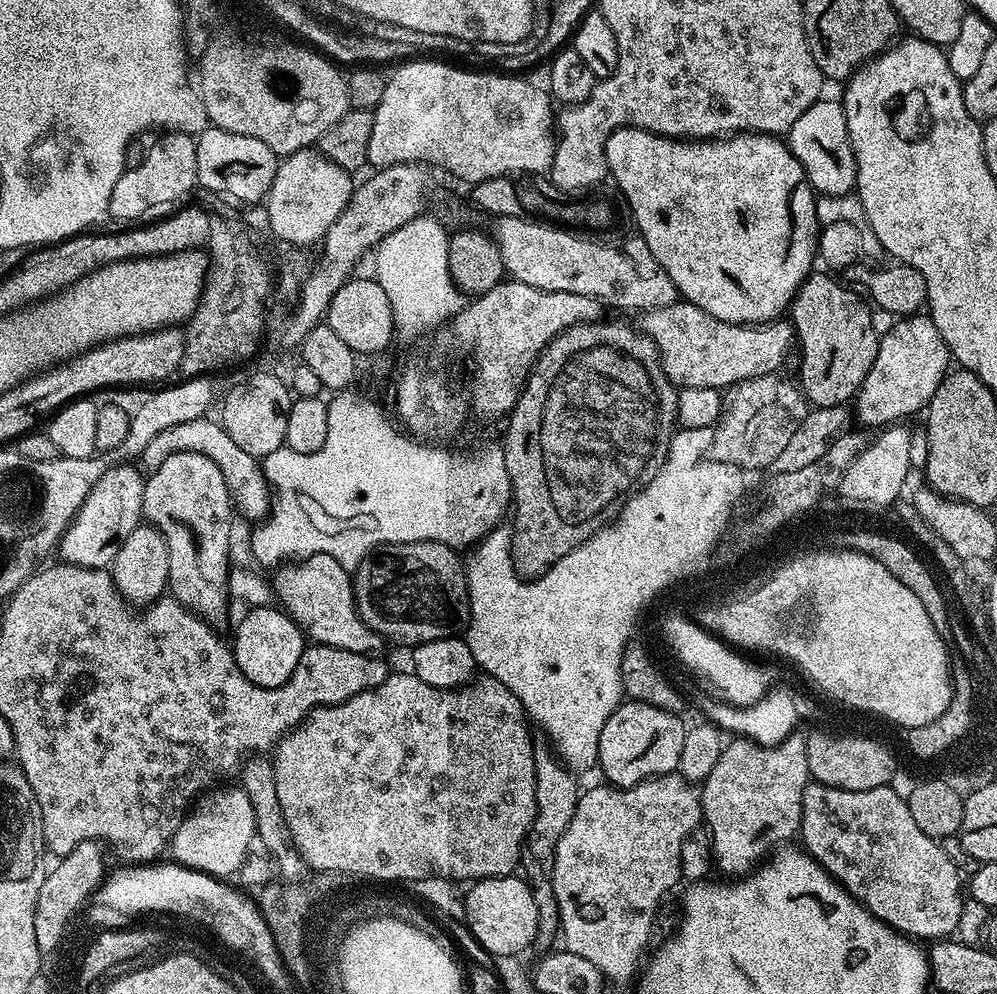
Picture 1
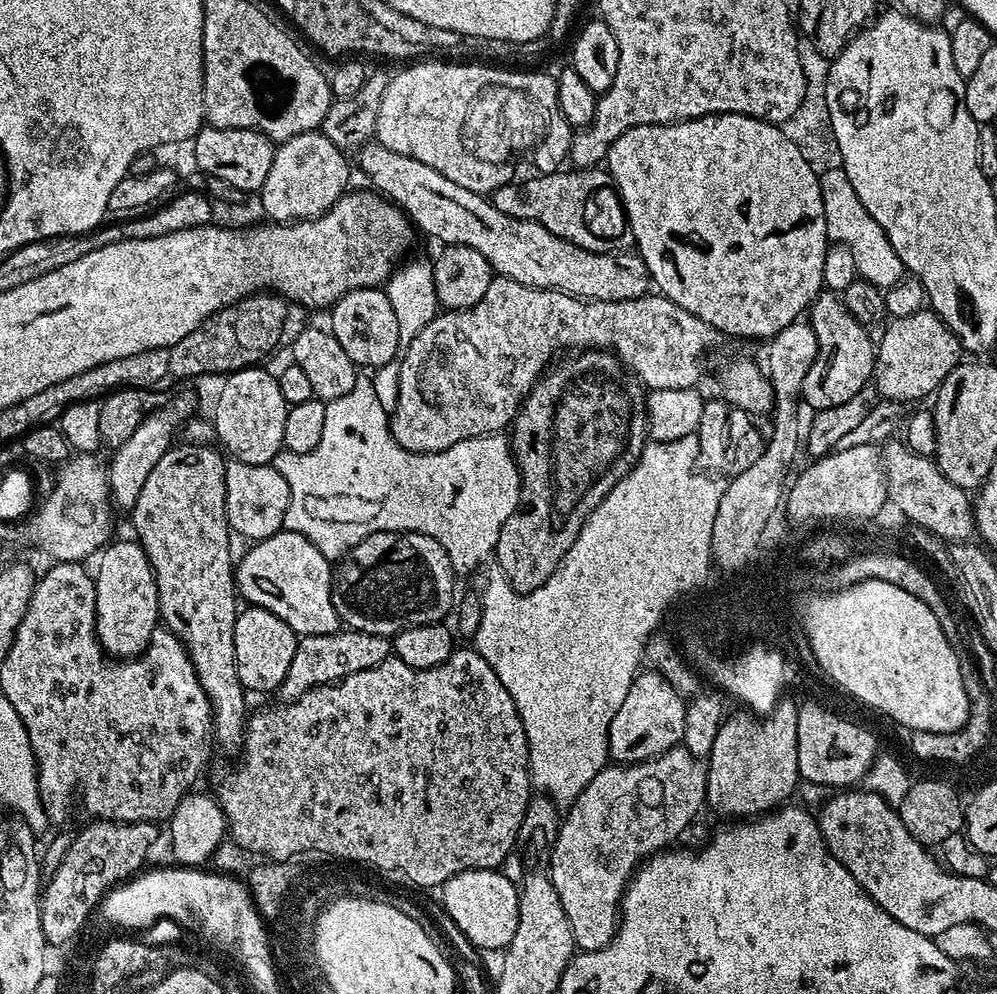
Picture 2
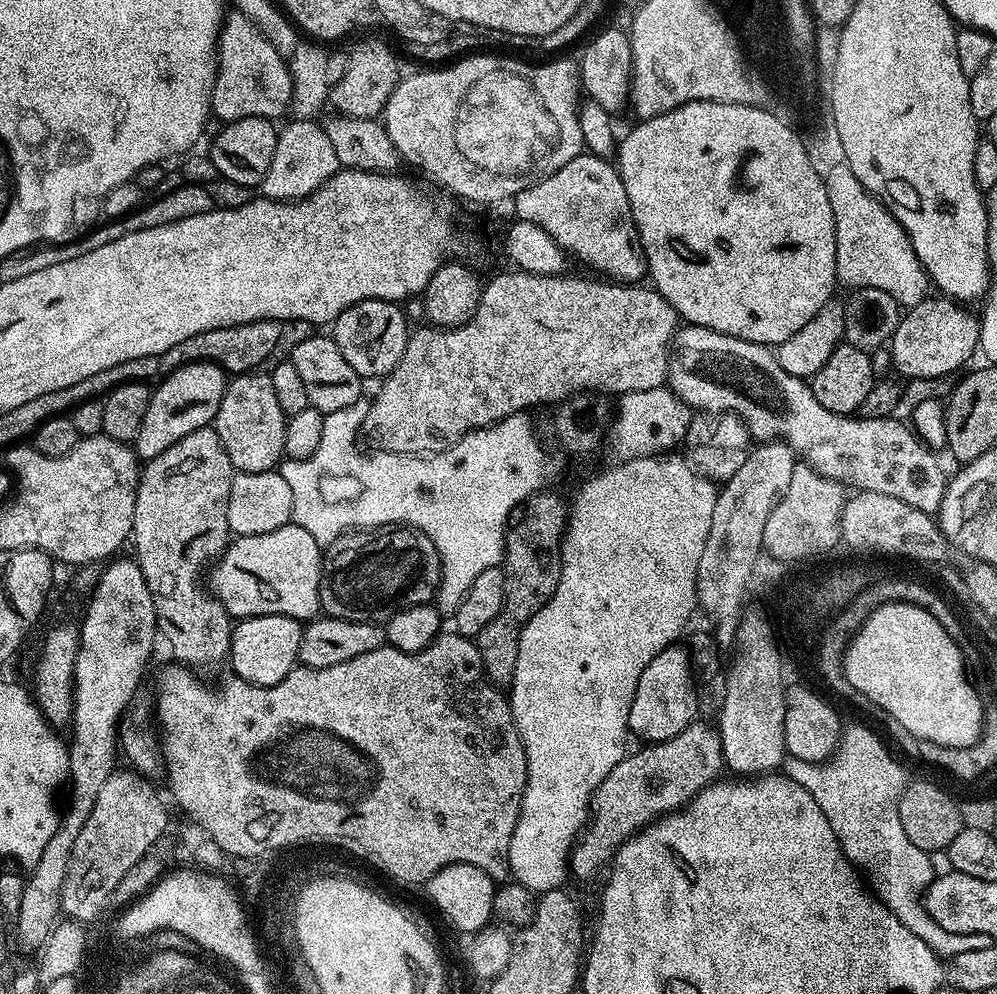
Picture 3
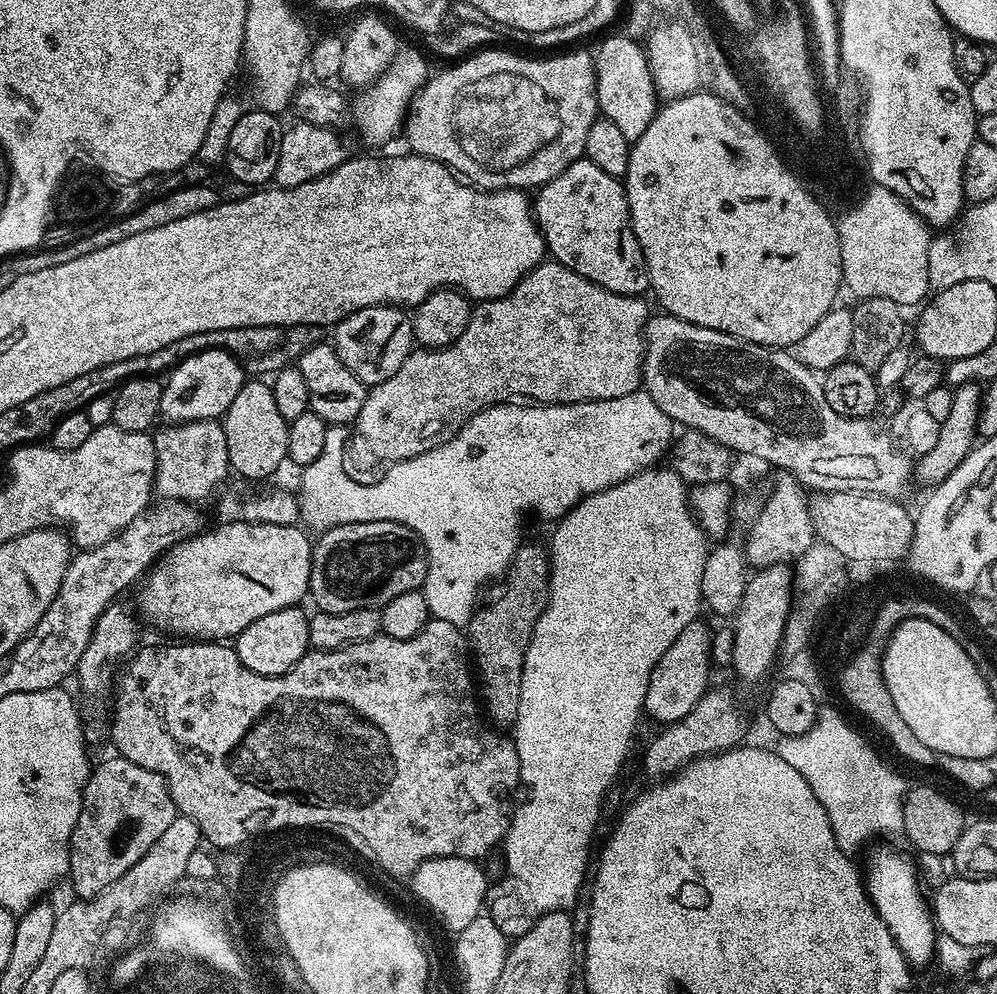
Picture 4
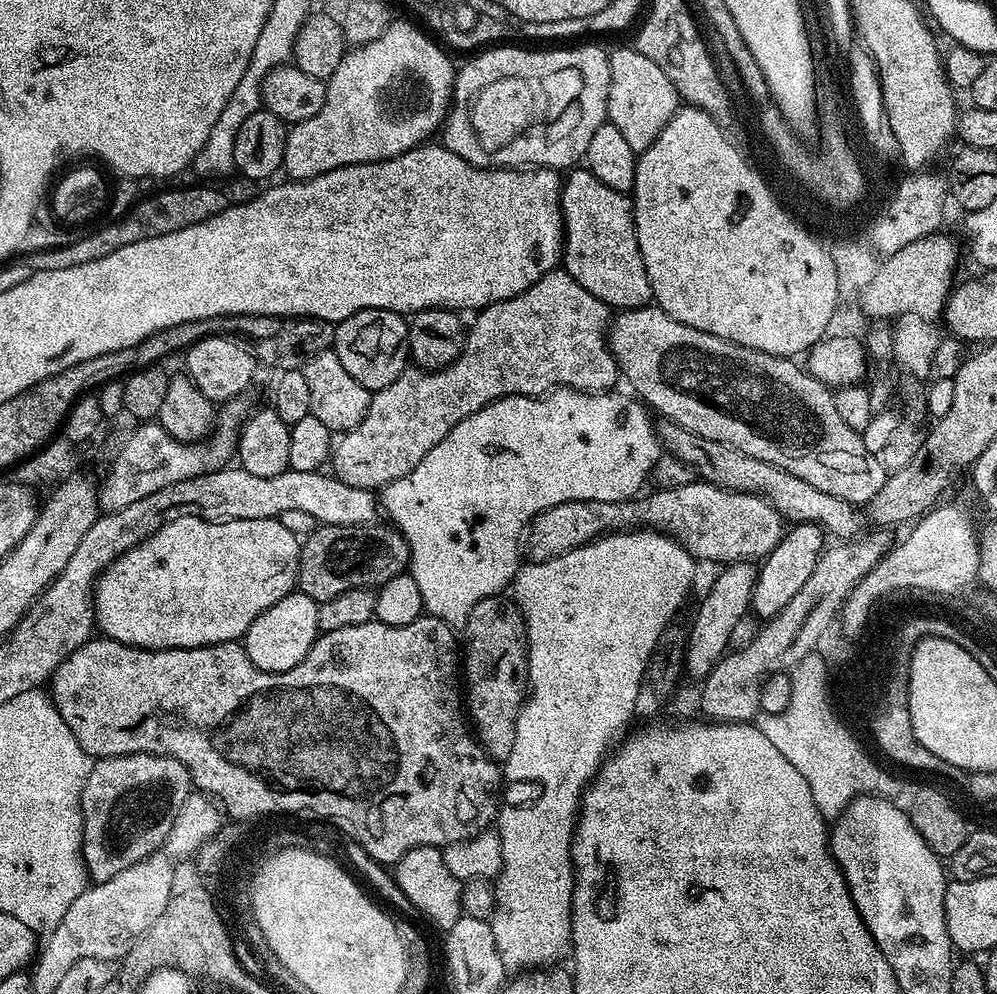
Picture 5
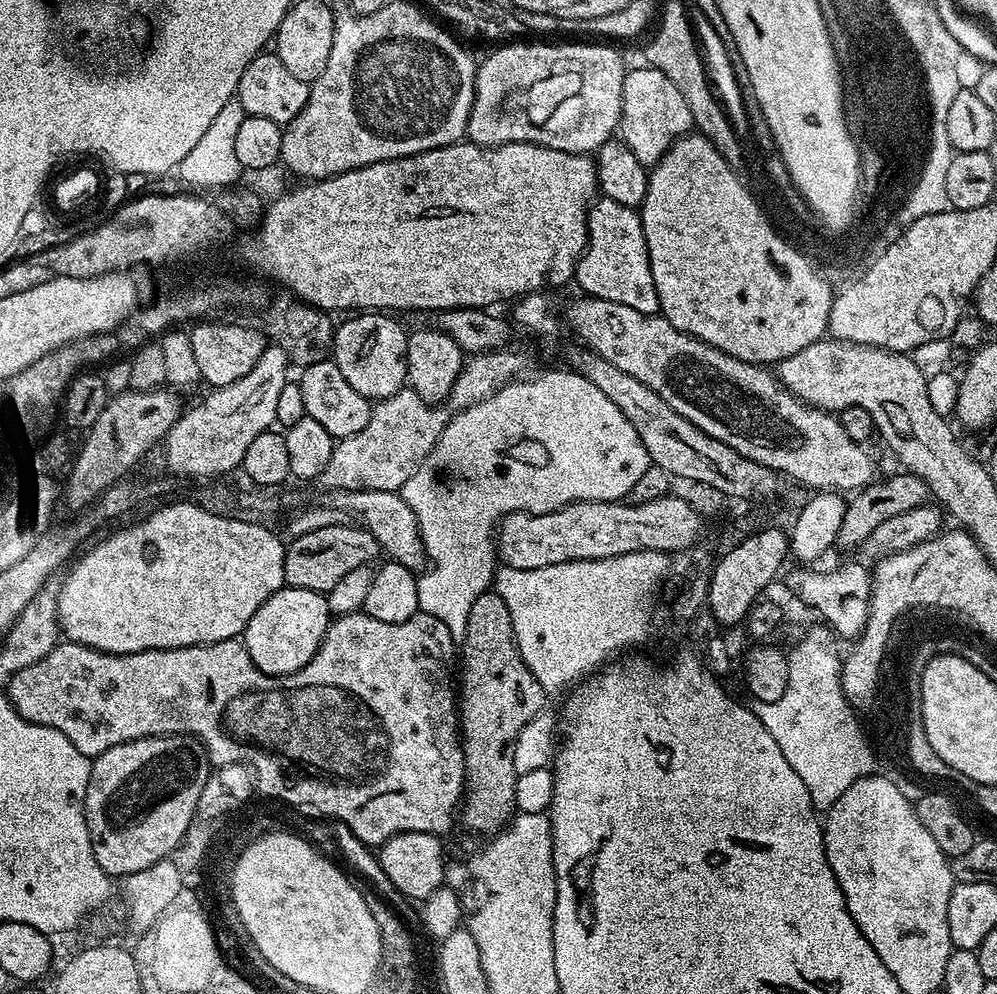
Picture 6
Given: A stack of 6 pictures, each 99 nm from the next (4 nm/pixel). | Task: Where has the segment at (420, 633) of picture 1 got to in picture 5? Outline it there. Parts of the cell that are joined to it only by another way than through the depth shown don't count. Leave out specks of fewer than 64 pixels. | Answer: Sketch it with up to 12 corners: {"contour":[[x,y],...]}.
{"contour":[[380,522],[317,527],[300,546],[299,591],[321,605],[379,589],[410,564]]}

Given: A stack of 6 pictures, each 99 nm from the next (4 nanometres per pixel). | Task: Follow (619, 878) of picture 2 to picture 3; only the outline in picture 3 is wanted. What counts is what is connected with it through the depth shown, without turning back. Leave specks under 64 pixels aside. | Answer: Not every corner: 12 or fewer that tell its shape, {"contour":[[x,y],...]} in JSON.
{"contour":[[701,722],[625,755],[592,796],[570,872],[679,812],[724,768]]}

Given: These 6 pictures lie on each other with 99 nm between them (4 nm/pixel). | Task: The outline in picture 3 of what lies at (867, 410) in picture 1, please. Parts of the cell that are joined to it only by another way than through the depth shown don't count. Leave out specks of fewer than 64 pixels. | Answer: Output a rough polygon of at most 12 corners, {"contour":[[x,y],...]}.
{"contour":[[925,298],[890,341],[901,377],[938,379],[976,356],[980,321]]}

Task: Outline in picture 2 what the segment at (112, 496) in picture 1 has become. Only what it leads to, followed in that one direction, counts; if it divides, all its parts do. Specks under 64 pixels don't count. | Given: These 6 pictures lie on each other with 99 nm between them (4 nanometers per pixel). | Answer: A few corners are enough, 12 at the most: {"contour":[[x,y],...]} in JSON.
{"contour":[[180,392],[149,411],[107,461],[110,499],[130,510],[154,466],[197,415]]}

